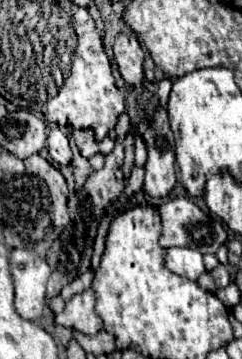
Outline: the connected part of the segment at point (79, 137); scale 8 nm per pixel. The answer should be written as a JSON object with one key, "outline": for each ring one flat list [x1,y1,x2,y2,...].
{"outline":[[74,130,71,134,83,157,91,157,93,153,97,153,97,143,95,143,93,131]]}

